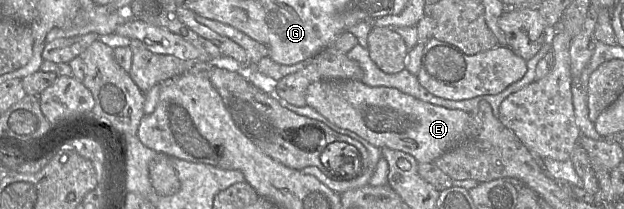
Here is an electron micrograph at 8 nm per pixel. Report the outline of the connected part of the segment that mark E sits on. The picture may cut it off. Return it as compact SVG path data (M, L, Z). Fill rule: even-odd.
M324 80L310 84L306 91L306 105L315 109L330 122L348 129L377 148L387 147L413 156L419 164L434 163L443 153L475 134L469 113L433 105L402 93L395 88L370 87L358 80Z

